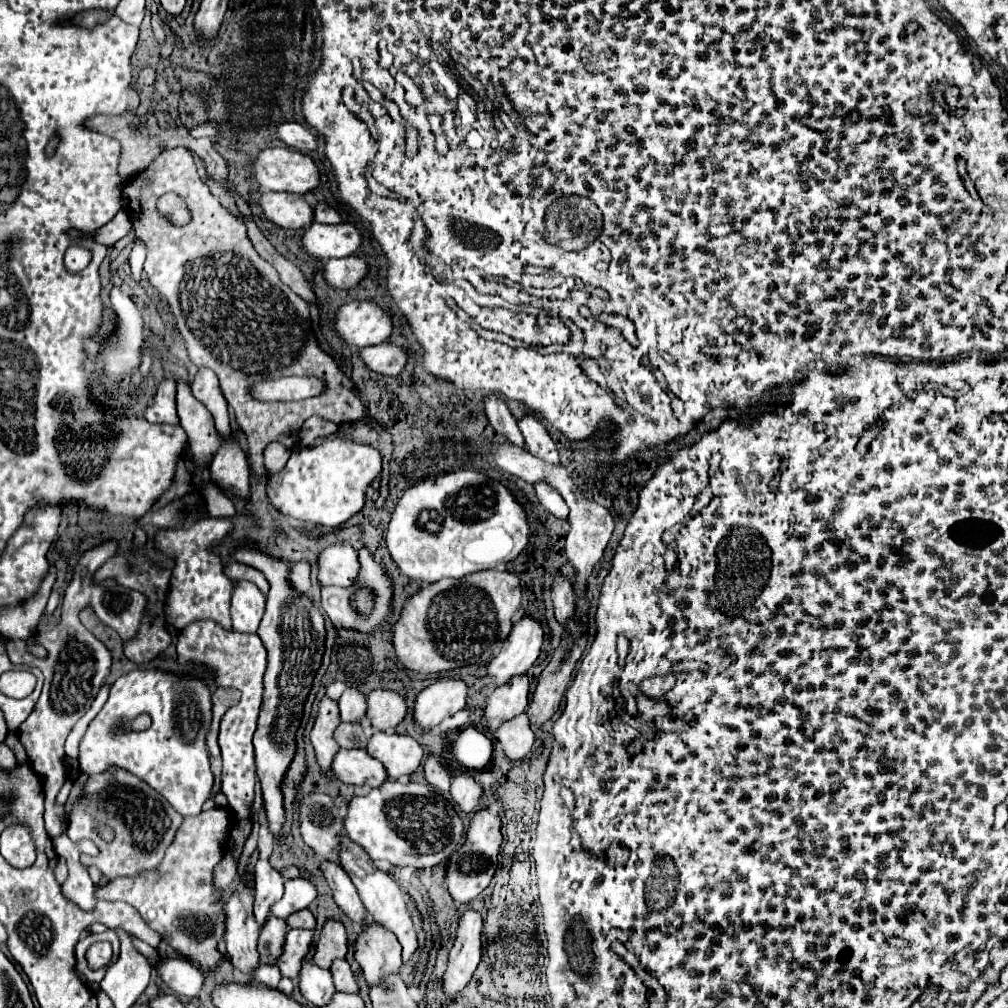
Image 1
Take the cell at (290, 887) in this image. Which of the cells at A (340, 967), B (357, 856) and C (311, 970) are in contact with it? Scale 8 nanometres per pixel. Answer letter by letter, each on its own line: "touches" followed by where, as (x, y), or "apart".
A: apart
B: apart
C: apart

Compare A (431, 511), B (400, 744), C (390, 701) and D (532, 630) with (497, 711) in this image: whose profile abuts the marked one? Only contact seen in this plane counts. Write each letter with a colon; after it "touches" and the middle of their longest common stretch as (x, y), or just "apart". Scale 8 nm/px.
A: apart
B: apart
C: apart
D: touches (509, 681)

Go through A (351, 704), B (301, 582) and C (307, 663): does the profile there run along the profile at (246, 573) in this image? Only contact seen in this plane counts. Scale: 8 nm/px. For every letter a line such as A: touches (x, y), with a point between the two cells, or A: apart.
A: apart
B: apart
C: touches (258, 570)

